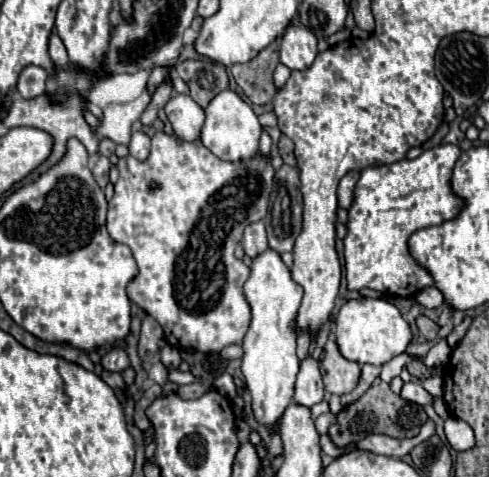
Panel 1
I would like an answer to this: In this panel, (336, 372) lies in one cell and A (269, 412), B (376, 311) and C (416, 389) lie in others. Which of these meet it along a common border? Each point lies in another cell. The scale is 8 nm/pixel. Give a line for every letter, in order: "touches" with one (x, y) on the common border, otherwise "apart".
A: apart
B: touches (342, 354)
C: apart

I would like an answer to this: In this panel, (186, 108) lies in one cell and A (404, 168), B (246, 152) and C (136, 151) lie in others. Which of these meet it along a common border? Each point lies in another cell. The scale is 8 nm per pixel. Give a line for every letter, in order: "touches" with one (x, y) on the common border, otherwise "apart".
A: apart
B: touches (202, 124)
C: apart

